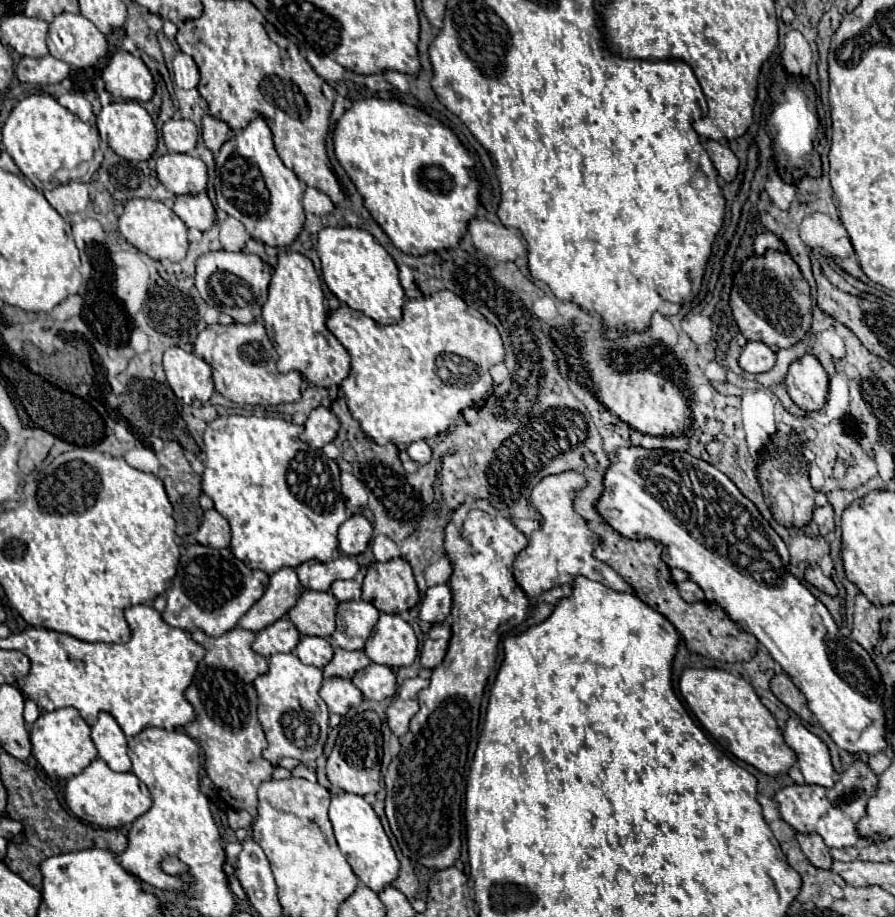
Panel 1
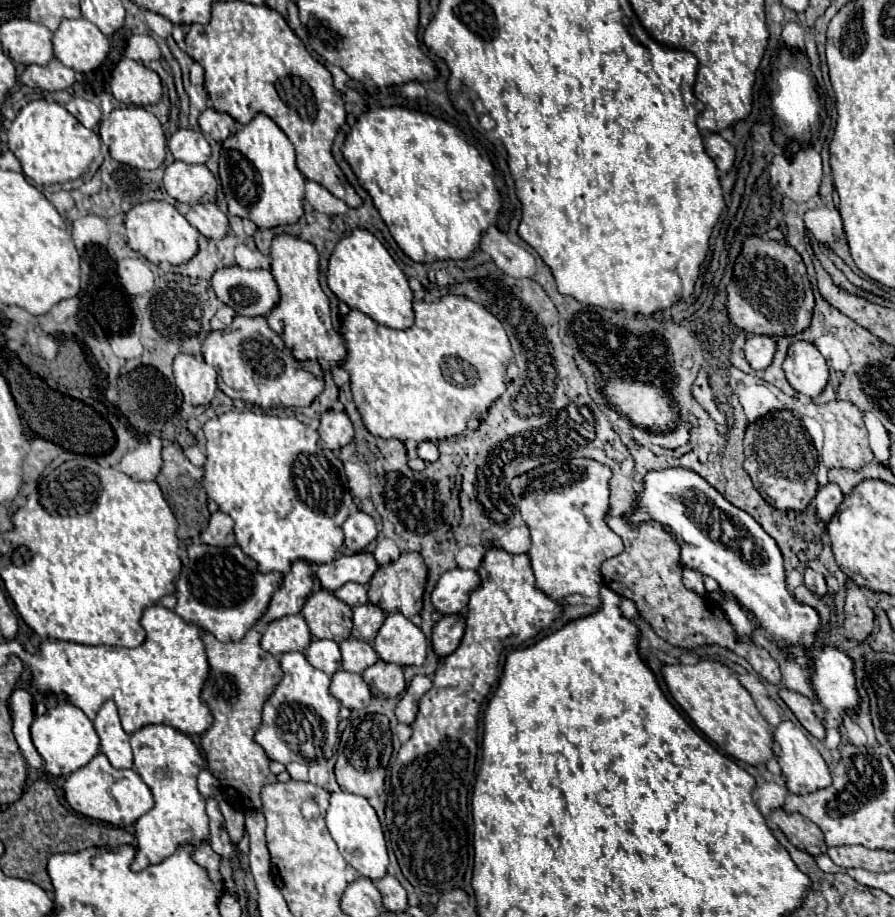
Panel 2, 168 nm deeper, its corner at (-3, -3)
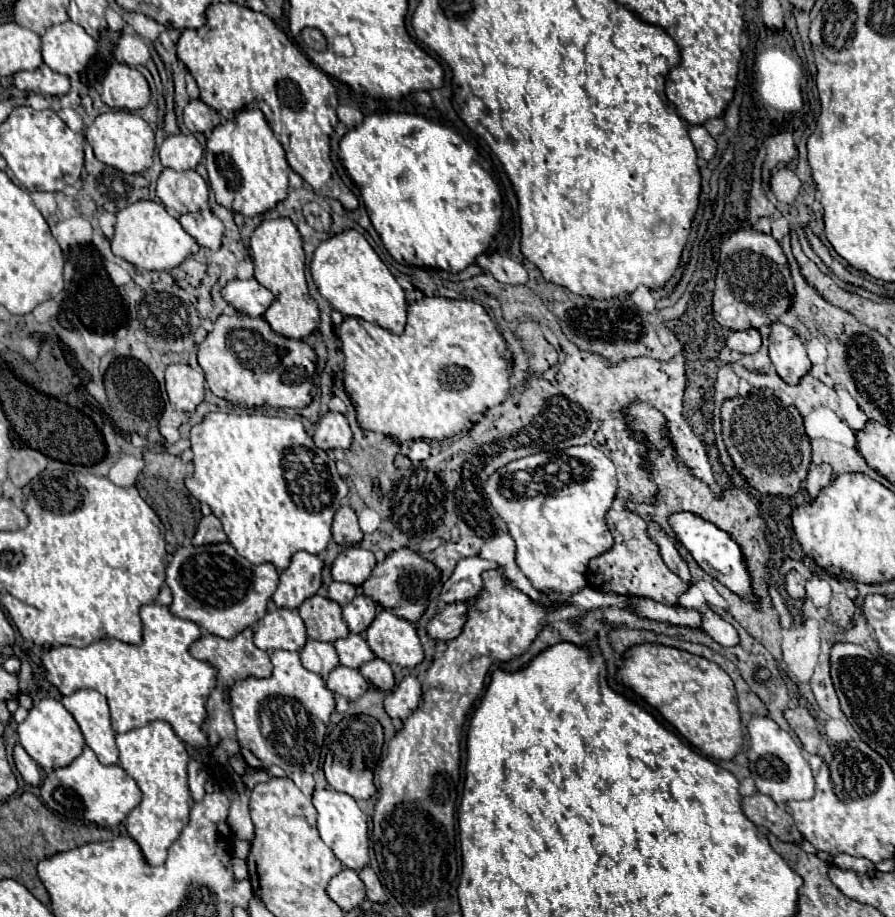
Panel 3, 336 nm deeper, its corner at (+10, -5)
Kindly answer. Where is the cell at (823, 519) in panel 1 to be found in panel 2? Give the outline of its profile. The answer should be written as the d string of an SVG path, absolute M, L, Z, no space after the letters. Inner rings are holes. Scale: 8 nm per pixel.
M828 482L824 486L818 488L816 492L816 512L818 512L818 518L822 522L830 522L830 518L834 516L838 504L844 500L844 494L840 490L838 484L834 482Z

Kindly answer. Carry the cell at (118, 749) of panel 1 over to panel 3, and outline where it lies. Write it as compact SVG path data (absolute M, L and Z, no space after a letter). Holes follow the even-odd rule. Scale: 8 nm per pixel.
M79 690L71 696L63 696L61 704L77 720L87 746L97 754L99 762L105 766L117 764L119 748L109 722L107 700L97 690Z

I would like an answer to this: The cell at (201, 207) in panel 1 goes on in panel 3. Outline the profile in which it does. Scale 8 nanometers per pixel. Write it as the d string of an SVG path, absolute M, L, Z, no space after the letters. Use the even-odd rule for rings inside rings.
M211 210L201 212L187 212L179 216L179 224L187 234L191 234L199 246L217 250L221 246L221 238L225 232L225 226L217 216L213 216Z

